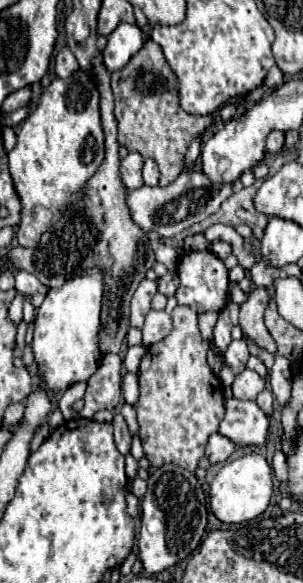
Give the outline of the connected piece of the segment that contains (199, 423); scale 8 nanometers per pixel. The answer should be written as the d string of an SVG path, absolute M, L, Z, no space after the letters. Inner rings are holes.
M176 306L172 310L172 322L174 322L172 332L164 340L152 344L142 358L140 372L138 372L140 400L136 402L134 408L138 412L140 440L142 440L148 462L154 468L160 468L170 462L186 470L196 470L198 460L204 456L204 446L210 434L216 432L216 426L220 424L220 418L224 416L224 396L222 396L220 380L214 376L214 372L210 370L206 362L208 344L200 336L198 314L188 306Z

